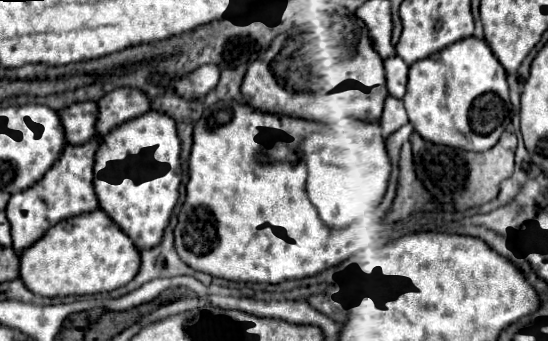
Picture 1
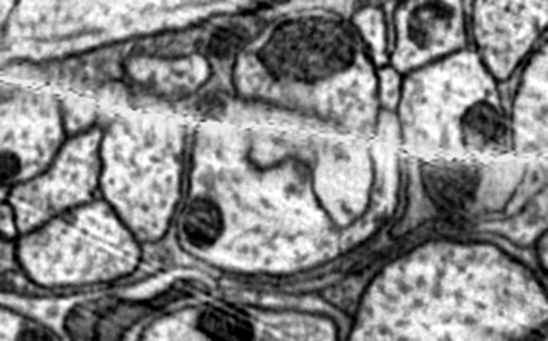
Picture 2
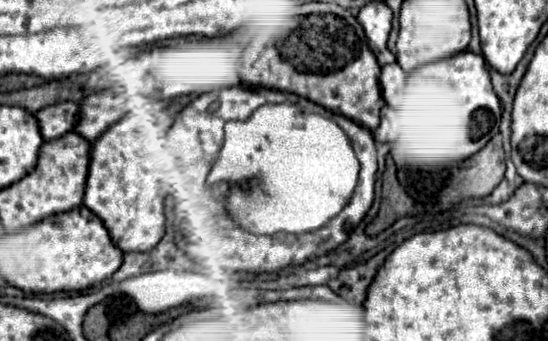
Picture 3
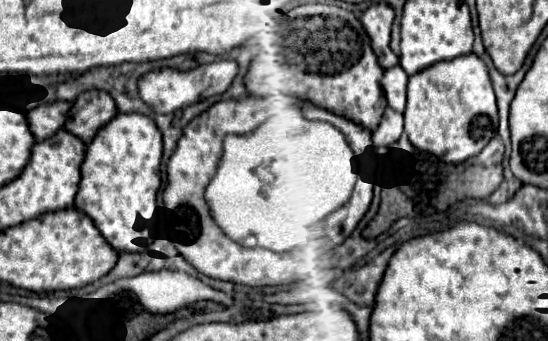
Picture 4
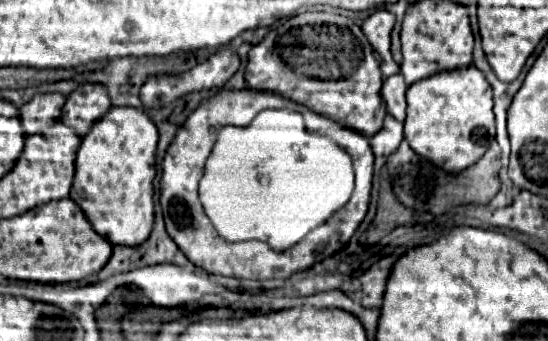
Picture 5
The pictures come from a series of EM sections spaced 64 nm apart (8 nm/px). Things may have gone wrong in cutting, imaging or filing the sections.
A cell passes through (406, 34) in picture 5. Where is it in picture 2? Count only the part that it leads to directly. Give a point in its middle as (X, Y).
(430, 23)

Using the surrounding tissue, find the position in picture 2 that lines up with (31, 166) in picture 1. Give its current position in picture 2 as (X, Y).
(38, 158)

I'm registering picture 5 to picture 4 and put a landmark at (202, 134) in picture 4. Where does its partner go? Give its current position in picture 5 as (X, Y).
(201, 128)

